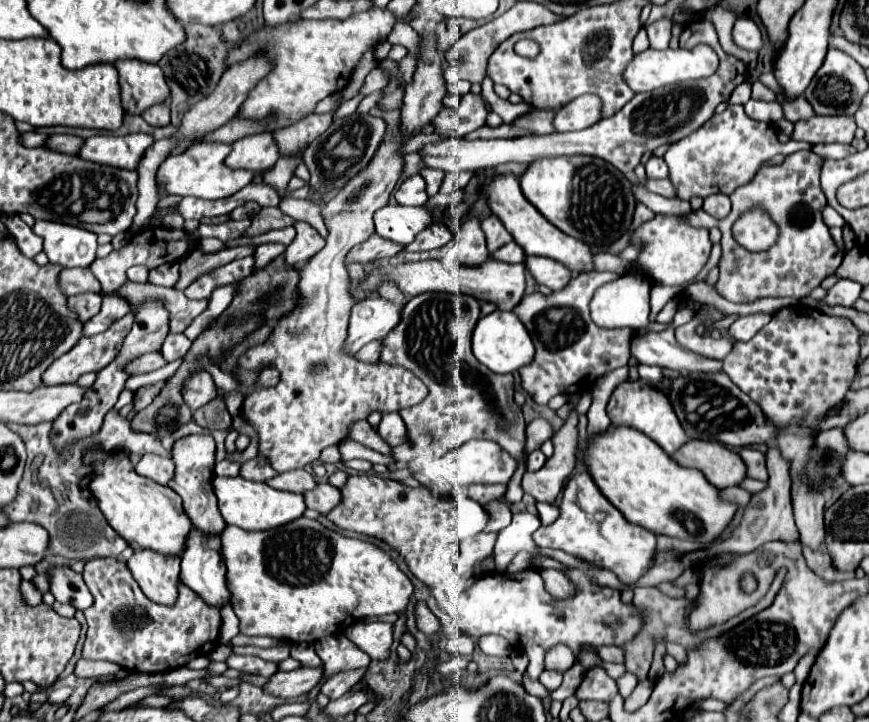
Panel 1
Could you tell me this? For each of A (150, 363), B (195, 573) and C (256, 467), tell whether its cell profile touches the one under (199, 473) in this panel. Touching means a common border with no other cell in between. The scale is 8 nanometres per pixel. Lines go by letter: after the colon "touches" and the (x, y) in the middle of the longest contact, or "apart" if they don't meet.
A: apart
B: touches (206, 531)
C: apart

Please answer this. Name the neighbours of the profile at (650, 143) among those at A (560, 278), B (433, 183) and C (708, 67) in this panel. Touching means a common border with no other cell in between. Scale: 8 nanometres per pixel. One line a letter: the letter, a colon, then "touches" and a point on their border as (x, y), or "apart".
A: apart
B: touches (436, 169)
C: touches (689, 79)

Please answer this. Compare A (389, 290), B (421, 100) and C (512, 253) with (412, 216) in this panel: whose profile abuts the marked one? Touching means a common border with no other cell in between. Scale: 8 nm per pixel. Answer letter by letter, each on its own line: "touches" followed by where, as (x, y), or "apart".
A: apart
B: touches (374, 214)
C: apart

